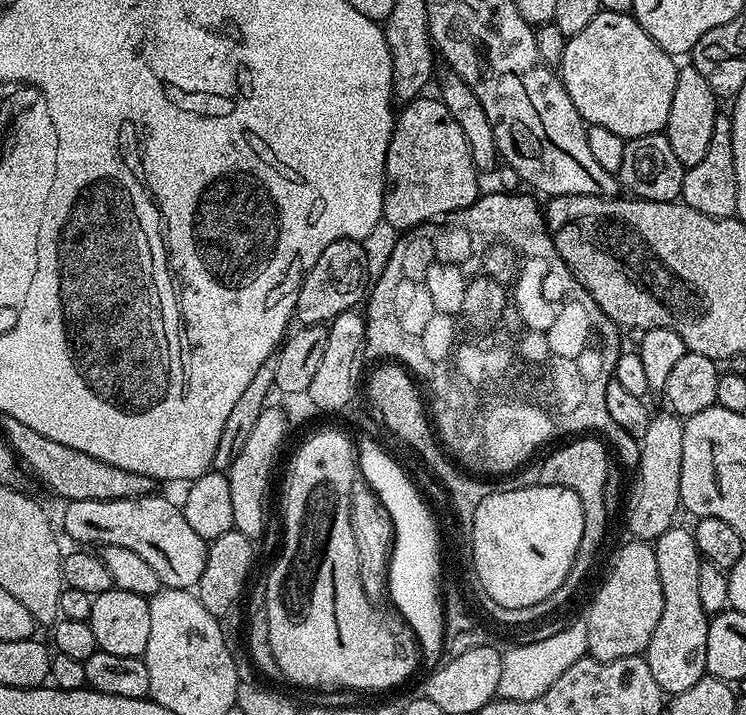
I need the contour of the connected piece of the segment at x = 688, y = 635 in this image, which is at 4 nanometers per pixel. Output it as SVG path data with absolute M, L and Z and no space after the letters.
M679 526L666 530L654 542L658 558L658 578L662 582L662 618L654 626L654 634L648 643L646 659L654 682L666 694L690 690L706 674L706 634L709 613L702 610L702 598L698 595L698 574L702 557L696 537Z

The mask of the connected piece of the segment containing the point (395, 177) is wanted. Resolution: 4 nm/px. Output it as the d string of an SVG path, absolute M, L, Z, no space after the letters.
M417 98L407 101L404 108L399 109L392 125L392 137L386 154L384 167L384 219L385 225L407 230L419 224L439 221L453 212L468 208L481 195L480 180L476 163L472 161L470 146L466 142L466 134L462 134L462 126L454 122L450 110L439 98L424 100Z

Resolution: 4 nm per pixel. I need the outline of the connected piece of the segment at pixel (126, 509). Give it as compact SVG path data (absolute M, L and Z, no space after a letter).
M161 494L139 496L138 498L114 498L113 500L70 500L64 507L64 532L80 546L126 546L126 550L134 550L158 574L161 585L166 588L195 589L202 578L202 570L206 570L206 554L208 544L194 534L190 522L186 522L183 507L179 503L171 504Z

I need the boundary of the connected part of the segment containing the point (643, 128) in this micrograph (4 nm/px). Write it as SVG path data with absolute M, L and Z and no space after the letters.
M603 10L597 11L594 22L590 22L586 30L578 30L578 34L568 37L568 45L558 65L558 75L580 117L589 125L597 124L606 126L606 130L614 130L614 134L624 137L625 141L655 132L663 133L667 129L677 71L677 61L663 52L654 38L640 28L635 16Z

